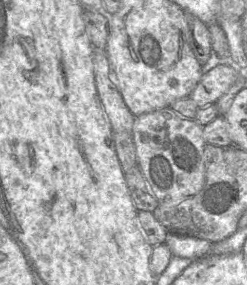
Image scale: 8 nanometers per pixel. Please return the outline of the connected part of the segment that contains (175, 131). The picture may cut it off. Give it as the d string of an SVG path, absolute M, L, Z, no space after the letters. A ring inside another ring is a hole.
M165 107L136 116L132 138L137 165L158 202L183 201L203 188L206 142L203 126L196 120L183 118L170 107Z

